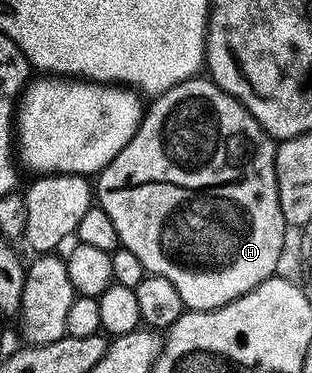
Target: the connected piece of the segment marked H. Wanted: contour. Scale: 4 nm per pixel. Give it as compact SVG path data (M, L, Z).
M196 76L194 78L187 79L186 82L177 84L173 88L169 88L164 94L158 95L154 99L155 102L146 107L143 120L140 122L137 132L133 136L133 140L129 140L129 144L125 144L125 148L121 148L121 152L117 152L117 156L110 162L109 165L103 170L100 170L97 175L97 205L101 207L105 212L109 212L109 220L113 220L113 225L117 227L117 236L119 237L120 247L129 252L133 252L133 256L137 256L137 260L141 260L144 271L147 274L156 274L157 276L165 276L165 280L169 280L169 284L173 284L173 288L177 288L177 292L181 292L181 300L184 307L188 311L192 310L216 310L221 308L225 304L229 304L233 300L237 300L243 294L248 294L253 288L257 288L266 278L272 277L276 273L275 270L279 266L279 257L283 254L283 241L287 238L289 233L289 227L287 222L281 216L281 204L279 203L279 193L277 192L277 180L275 179L275 147L276 143L273 141L270 134L263 129L258 120L246 108L244 108L232 94L227 94L218 86L217 83L211 81L207 76Z

